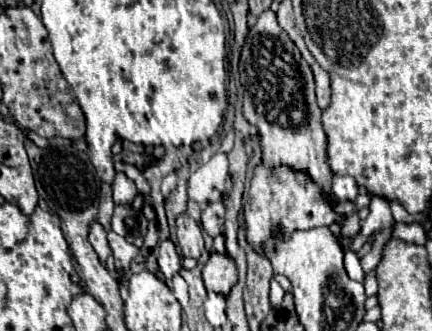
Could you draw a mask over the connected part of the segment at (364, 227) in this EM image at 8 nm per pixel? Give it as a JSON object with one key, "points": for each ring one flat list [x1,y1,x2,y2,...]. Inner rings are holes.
{"points":[[371,196,369,216,361,222,361,232,355,238,355,242,367,242,369,238,373,240,369,254,365,254,361,258,361,266,363,266,365,274,369,274,379,264,385,244,393,238,393,234,391,234,393,226,395,226,395,220,393,220,389,202,381,196]]}

